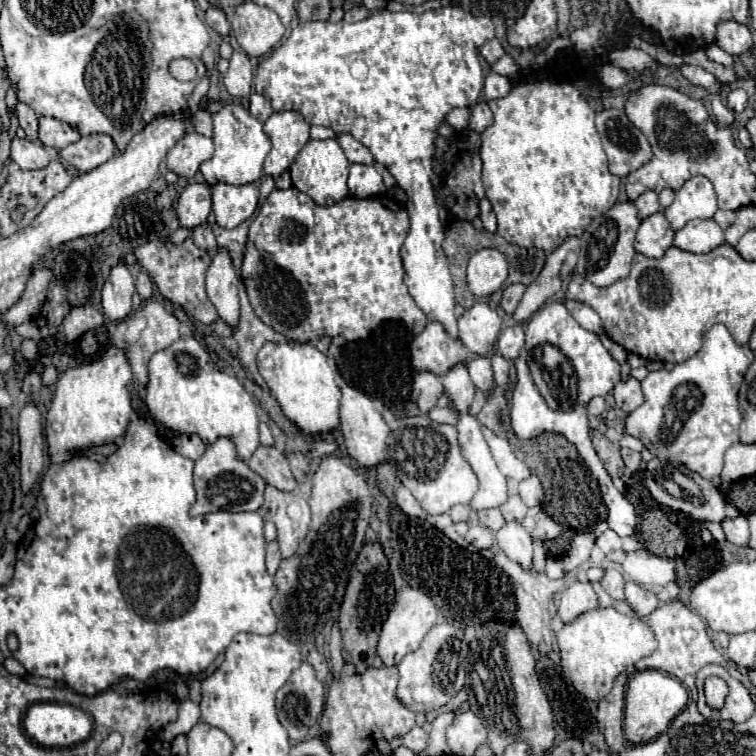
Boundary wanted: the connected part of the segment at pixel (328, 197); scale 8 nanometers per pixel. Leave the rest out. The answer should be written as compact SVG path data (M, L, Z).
M309 140L297 154L295 166L291 166L293 186L311 196L321 206L331 206L341 198L349 196L347 174L349 174L349 160L345 158L337 140Z

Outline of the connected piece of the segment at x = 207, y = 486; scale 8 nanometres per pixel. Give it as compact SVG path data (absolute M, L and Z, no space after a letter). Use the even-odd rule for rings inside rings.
M219 438L205 450L205 454L199 460L195 460L193 478L195 478L197 502L191 508L191 514L207 514L217 510L253 512L259 510L259 506L263 504L263 490L265 490L263 478L255 474L245 462L237 460L235 446L229 438Z

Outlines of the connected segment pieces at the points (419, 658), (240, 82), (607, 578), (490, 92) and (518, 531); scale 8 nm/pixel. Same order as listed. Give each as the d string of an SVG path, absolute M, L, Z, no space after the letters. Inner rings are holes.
M437 624L425 636L417 652L407 654L399 668L399 684L395 696L413 712L431 712L445 706L465 684L465 660L469 646L463 638L463 630L453 624Z
M231 33L228 38L233 48L233 56L231 56L231 60L229 60L229 70L227 70L225 76L223 76L223 84L225 84L225 88L227 88L227 92L229 92L231 96L243 98L243 96L249 96L249 90L251 90L251 93L257 92L257 90L255 90L255 74L257 74L257 68L259 68L259 64L261 64L267 56L271 56L271 52L267 52L265 56L255 58L255 56L245 54L245 50L239 46L235 34Z
M605 570L605 576L601 578L601 586L603 590L615 598L615 600L623 600L625 594L623 594L623 586L625 586L625 580L621 576L621 572L617 570Z
M489 72L485 76L485 86L483 86L483 94L487 100L495 100L495 98L503 98L507 96L511 90L511 84L507 80L507 76L501 76L497 72Z
M507 522L497 532L497 544L513 562L523 568L533 568L533 540L521 522Z

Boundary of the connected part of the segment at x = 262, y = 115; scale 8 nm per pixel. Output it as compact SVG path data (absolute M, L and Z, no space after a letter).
M251 94L251 96L249 96L249 102L251 102L251 106L249 106L251 116L259 118L259 122L265 122L265 120L273 114L273 108L271 108L271 104L269 104L269 100L267 100L265 96L261 96L261 94Z

